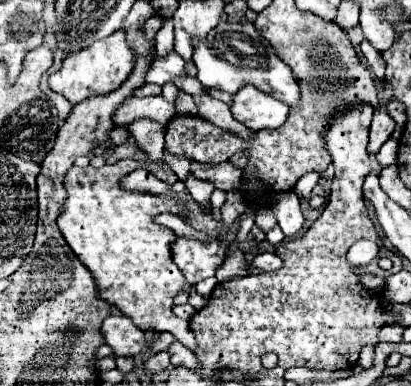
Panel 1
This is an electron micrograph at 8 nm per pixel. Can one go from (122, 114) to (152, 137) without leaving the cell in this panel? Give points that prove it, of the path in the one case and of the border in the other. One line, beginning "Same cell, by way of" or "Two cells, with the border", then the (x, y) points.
Two cells, with the border (128, 127), (132, 122), (140, 118), (155, 120), (165, 127)

